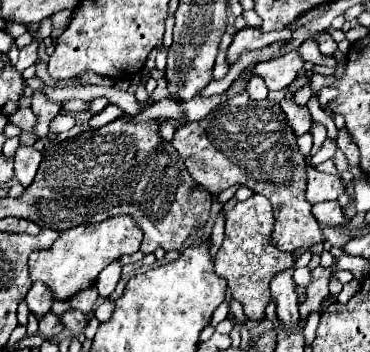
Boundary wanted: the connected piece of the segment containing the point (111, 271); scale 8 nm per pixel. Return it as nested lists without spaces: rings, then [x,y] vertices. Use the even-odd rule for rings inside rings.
[[[115,259],[115,261],[113,261],[109,267],[105,267],[105,269],[99,273],[99,277],[97,277],[95,287],[97,287],[97,291],[99,291],[99,297],[103,297],[103,299],[109,297],[119,279],[121,279],[121,263],[119,263],[119,259]]]

